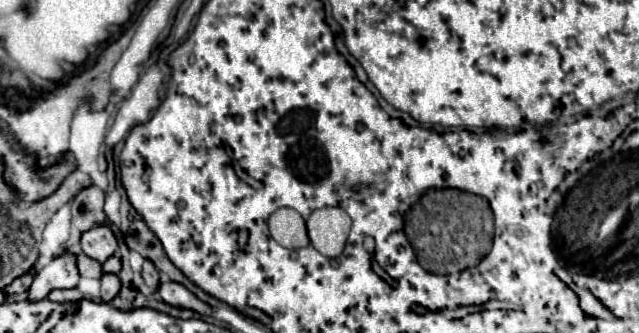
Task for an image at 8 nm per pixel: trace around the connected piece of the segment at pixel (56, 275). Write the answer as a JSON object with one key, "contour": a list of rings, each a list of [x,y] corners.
{"contour":[[[69,251],[43,268],[39,268],[37,261],[36,267],[37,275],[28,293],[29,301],[45,299],[51,289],[73,289],[79,283],[77,265],[73,261],[73,253],[69,253]]]}

